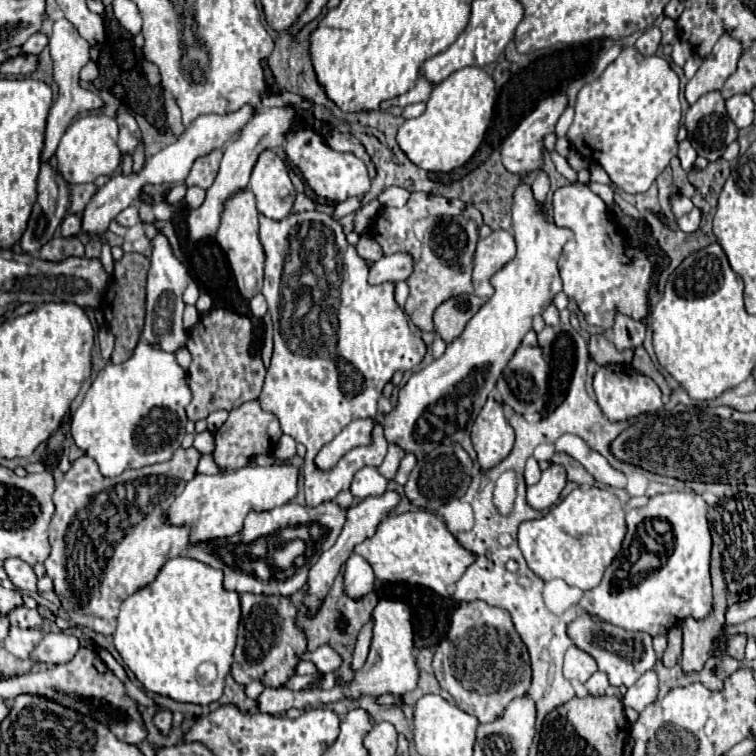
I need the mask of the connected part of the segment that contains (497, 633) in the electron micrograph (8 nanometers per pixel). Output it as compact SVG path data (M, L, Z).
M482 600L462 602L454 610L442 650L434 654L434 666L440 686L452 694L456 706L474 714L482 724L498 720L506 706L530 688L530 656L510 622L510 614Z

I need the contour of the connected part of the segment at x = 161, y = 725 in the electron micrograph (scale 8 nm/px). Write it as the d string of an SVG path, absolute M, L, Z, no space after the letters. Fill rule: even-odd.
M168 710L158 712L158 714L154 716L154 724L156 724L156 728L162 732L162 736L168 736L170 730L172 730L172 712L168 712Z

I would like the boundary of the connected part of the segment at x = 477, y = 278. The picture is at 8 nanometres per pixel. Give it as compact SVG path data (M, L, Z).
M494 230L490 236L482 238L476 248L476 268L474 268L474 294L480 298L490 298L494 294L494 286L490 284L490 278L506 266L516 254L516 242L514 236L506 230Z

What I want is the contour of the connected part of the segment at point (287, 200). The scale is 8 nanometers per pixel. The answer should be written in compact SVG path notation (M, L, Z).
M264 150L258 156L248 186L256 196L258 212L272 220L282 220L290 214L296 190L290 182L286 164L274 150Z

